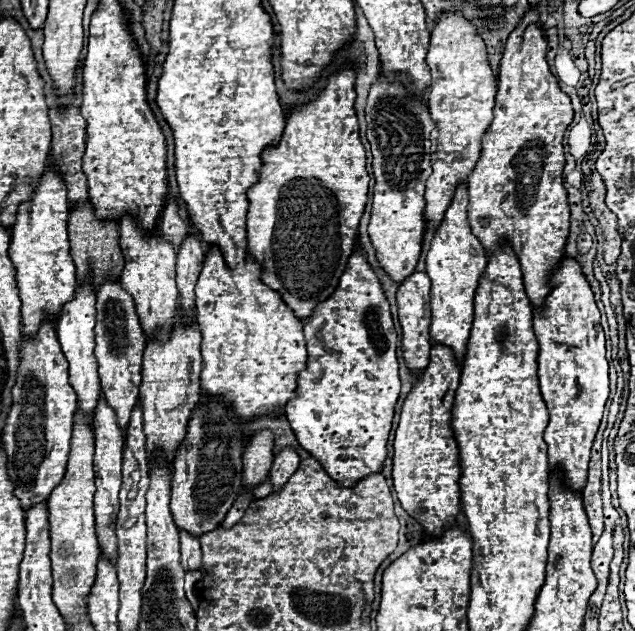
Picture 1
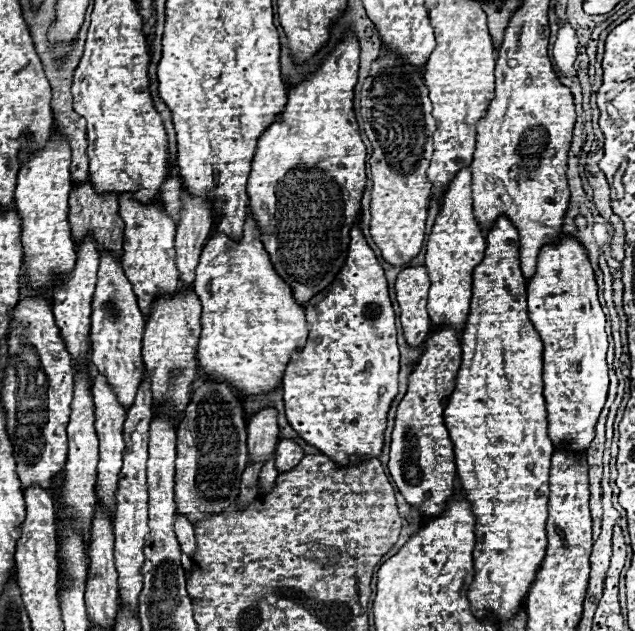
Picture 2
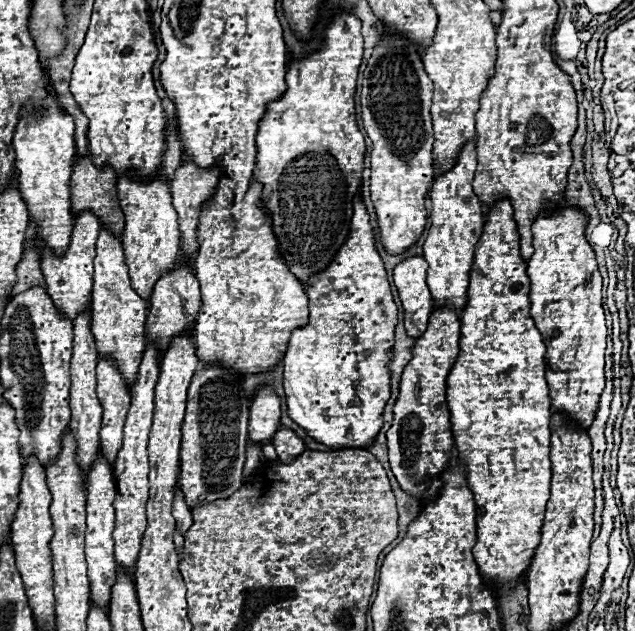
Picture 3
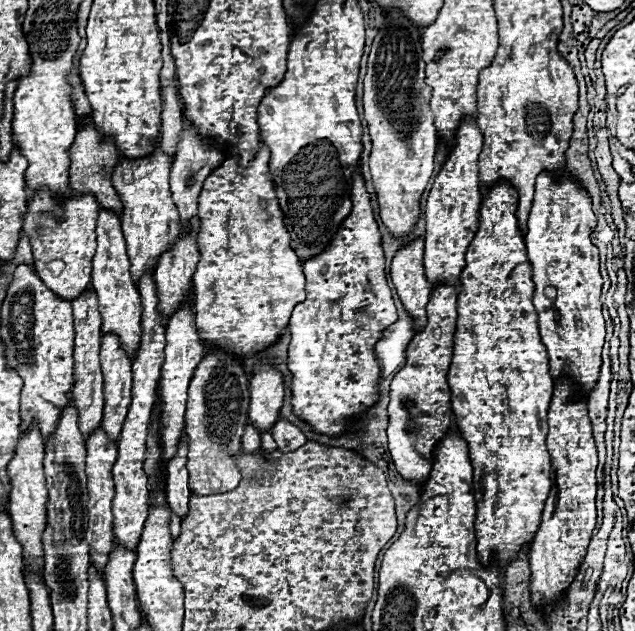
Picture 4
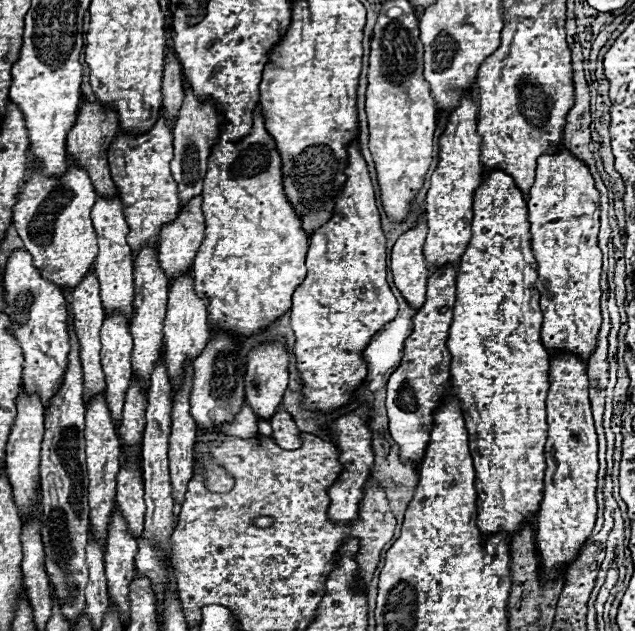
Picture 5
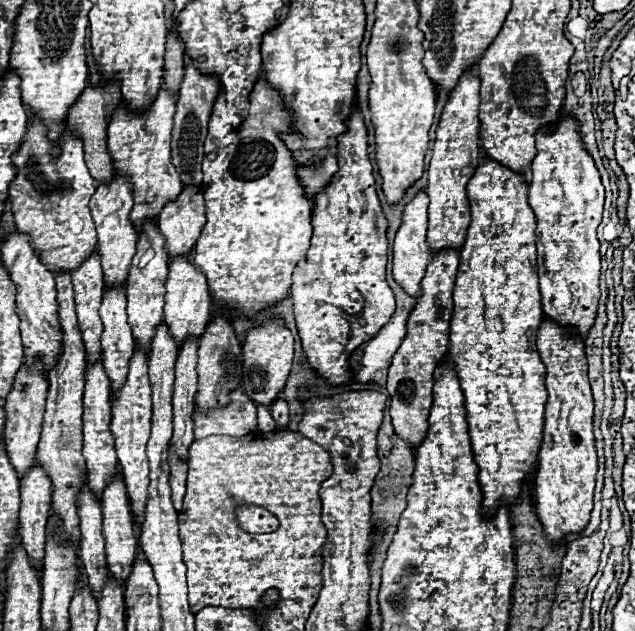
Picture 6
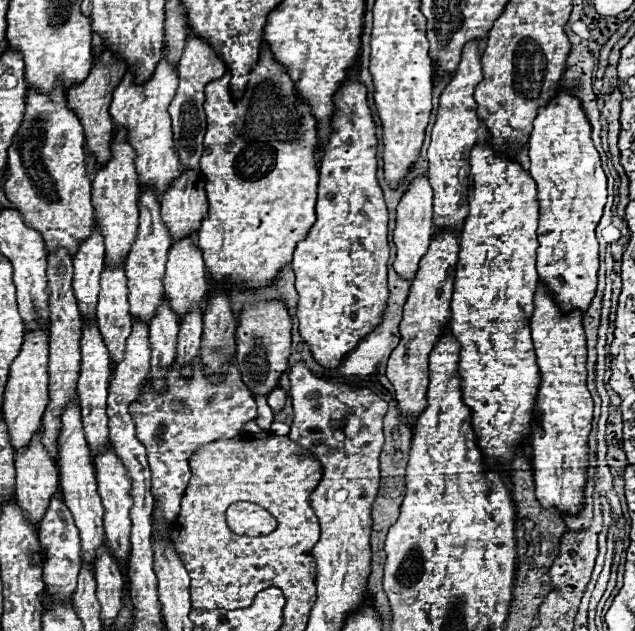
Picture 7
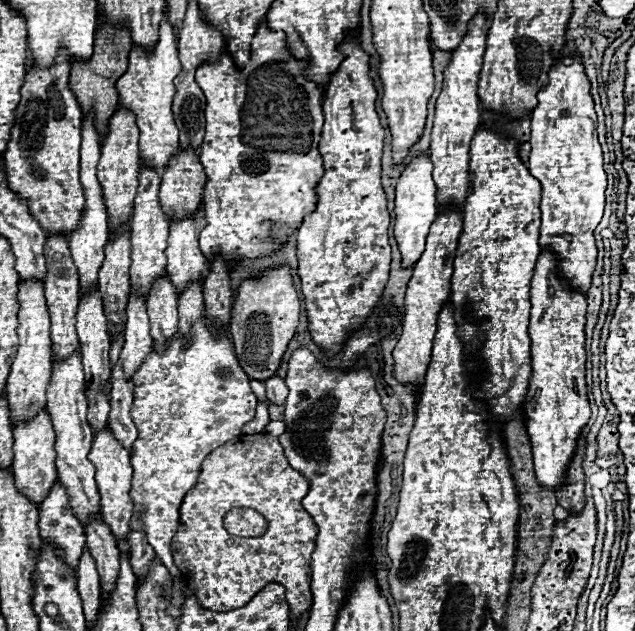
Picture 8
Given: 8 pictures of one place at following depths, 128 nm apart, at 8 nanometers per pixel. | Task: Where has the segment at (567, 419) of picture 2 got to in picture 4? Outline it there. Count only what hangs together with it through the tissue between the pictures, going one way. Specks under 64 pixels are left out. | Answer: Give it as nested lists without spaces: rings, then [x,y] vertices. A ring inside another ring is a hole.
[[[542,172],[542,176],[536,178],[536,196],[528,218],[528,234],[526,234],[526,248],[528,248],[528,260],[532,264],[532,280],[536,284],[534,292],[534,306],[538,312],[538,326],[544,346],[550,354],[550,376],[552,378],[566,378],[574,380],[580,392],[574,394],[574,398],[588,398],[592,388],[598,382],[600,366],[602,366],[602,346],[606,336],[606,326],[602,318],[602,302],[600,302],[600,290],[602,290],[602,276],[600,276],[600,256],[598,248],[590,242],[590,234],[596,226],[596,216],[592,212],[592,198],[578,186],[578,182],[572,182],[568,178],[558,180],[548,172]],[[546,286],[556,288],[556,300],[548,300],[544,294]]]

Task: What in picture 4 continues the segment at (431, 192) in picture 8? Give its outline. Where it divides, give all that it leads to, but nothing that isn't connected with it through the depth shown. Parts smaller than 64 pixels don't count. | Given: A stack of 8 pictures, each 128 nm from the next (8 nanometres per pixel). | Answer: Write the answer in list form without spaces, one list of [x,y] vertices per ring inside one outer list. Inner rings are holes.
[[[414,240],[412,244],[400,248],[390,264],[390,278],[396,286],[396,292],[414,320],[414,330],[426,326],[426,304],[432,294],[432,286],[424,276],[422,266],[424,240]]]

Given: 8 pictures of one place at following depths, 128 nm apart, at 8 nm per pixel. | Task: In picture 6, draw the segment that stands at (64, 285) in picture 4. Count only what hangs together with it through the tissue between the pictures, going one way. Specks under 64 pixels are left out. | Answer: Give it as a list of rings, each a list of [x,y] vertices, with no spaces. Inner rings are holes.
[[[38,118],[30,120],[24,142],[12,156],[18,174],[10,184],[16,228],[30,236],[30,244],[38,252],[42,264],[54,274],[74,272],[96,250],[96,228],[88,208],[90,196],[96,192],[96,180],[84,164],[82,140],[74,138],[70,130],[66,130],[58,144],[62,154],[52,158],[52,144],[46,138],[46,126]]]

